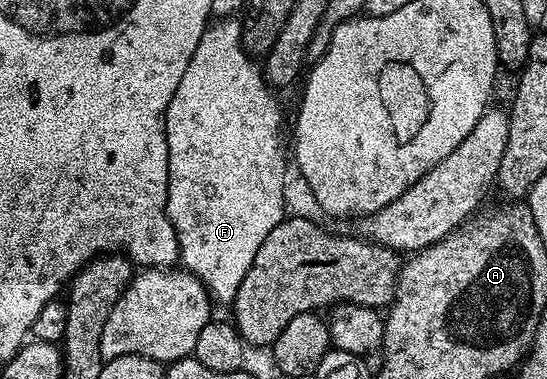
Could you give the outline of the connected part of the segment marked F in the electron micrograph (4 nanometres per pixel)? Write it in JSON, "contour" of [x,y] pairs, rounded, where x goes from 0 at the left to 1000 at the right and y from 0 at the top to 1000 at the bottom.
{"contour":[[[404,47],[384,61],[377,71],[364,121],[356,121],[356,142],[349,142],[349,164],[342,164],[342,187],[335,193],[335,208],[320,248],[313,248],[313,269],[302,293],[302,372],[309,398],[309,488],[305,491],[305,565],[324,609],[327,639],[329,694],[353,726],[362,728],[367,747],[382,763],[384,773],[411,807],[424,805],[430,776],[437,765],[437,744],[459,712],[459,691],[466,691],[466,670],[473,670],[473,649],[503,596],[510,596],[514,580],[523,578],[521,559],[521,412],[525,422],[525,391],[514,383],[514,274],[506,266],[508,245],[501,240],[475,166],[459,153],[450,137],[448,116],[441,106],[442,55],[433,47]]]}

